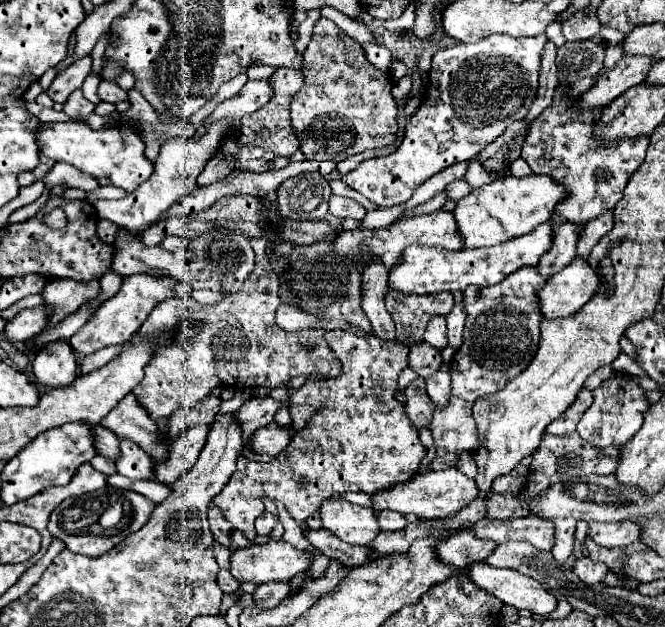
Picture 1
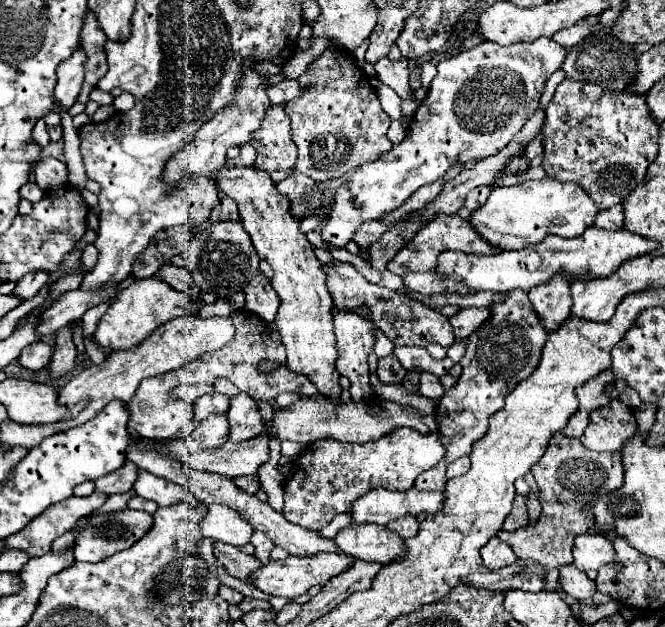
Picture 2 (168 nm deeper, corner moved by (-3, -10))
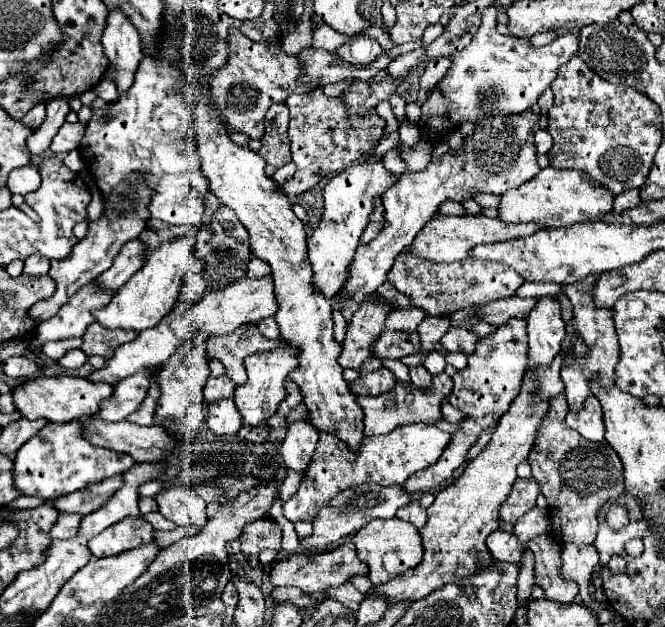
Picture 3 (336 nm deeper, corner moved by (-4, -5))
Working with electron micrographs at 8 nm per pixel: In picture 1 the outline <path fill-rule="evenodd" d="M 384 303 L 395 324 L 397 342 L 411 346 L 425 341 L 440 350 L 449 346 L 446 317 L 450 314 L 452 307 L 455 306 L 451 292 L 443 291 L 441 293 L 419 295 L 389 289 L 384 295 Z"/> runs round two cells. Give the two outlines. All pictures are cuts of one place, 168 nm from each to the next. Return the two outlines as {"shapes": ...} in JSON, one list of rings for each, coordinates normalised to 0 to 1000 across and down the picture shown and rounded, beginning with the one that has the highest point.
{"shapes":[[[[585,461],[577,470],[580,494],[588,501],[594,517],[594,539],[597,545],[618,552],[636,545],[636,533],[648,507],[656,502],[674,506],[680,490],[684,488],[678,466],[666,464],[651,469],[617,469],[597,461]]],[[[656,502],[654,507],[647,509],[636,533],[636,544],[662,558],[675,552],[675,544],[672,544],[671,506]]]]}

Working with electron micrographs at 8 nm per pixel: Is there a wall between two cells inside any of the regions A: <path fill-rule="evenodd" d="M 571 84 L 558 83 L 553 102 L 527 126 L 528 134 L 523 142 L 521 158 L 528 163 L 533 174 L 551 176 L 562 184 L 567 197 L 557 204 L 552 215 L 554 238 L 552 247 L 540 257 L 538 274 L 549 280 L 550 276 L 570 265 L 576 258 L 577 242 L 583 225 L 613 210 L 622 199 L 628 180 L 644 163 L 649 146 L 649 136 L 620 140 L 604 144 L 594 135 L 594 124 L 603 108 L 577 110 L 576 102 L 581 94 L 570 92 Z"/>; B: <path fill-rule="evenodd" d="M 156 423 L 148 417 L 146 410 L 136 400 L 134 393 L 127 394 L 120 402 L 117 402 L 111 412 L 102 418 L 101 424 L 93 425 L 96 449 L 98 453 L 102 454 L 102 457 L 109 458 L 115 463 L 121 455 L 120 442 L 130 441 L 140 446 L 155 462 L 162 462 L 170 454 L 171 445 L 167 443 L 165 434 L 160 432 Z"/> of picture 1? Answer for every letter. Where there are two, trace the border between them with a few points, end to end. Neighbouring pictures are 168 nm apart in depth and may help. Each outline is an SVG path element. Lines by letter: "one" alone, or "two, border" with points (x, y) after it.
A: one
B: two, border (100, 425), (107, 427), (121, 440)

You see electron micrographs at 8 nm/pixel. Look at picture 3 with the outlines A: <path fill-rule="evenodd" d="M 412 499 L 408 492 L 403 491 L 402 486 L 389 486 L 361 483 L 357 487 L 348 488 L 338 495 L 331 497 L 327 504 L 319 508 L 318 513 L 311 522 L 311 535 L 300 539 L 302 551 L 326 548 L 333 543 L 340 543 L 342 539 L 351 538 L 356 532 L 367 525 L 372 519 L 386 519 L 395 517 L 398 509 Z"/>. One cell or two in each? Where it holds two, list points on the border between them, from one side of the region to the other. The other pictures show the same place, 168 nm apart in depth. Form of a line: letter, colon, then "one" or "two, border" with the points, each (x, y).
A: one

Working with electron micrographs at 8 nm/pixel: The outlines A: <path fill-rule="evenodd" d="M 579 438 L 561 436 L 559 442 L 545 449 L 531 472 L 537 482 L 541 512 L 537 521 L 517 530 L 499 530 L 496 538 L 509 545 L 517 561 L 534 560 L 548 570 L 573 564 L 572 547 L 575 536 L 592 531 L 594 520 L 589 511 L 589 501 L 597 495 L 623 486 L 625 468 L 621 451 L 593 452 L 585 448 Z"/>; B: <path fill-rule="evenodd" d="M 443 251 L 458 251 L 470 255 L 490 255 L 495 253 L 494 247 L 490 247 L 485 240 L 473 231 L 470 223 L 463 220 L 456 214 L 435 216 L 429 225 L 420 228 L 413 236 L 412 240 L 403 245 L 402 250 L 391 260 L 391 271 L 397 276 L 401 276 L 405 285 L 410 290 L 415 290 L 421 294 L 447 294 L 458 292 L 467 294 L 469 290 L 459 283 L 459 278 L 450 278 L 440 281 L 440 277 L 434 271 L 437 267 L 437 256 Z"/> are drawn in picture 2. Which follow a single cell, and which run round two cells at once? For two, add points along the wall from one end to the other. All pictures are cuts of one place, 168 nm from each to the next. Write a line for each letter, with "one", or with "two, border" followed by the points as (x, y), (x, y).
A: one
B: two, border (433, 271), (409, 271), (402, 277)

